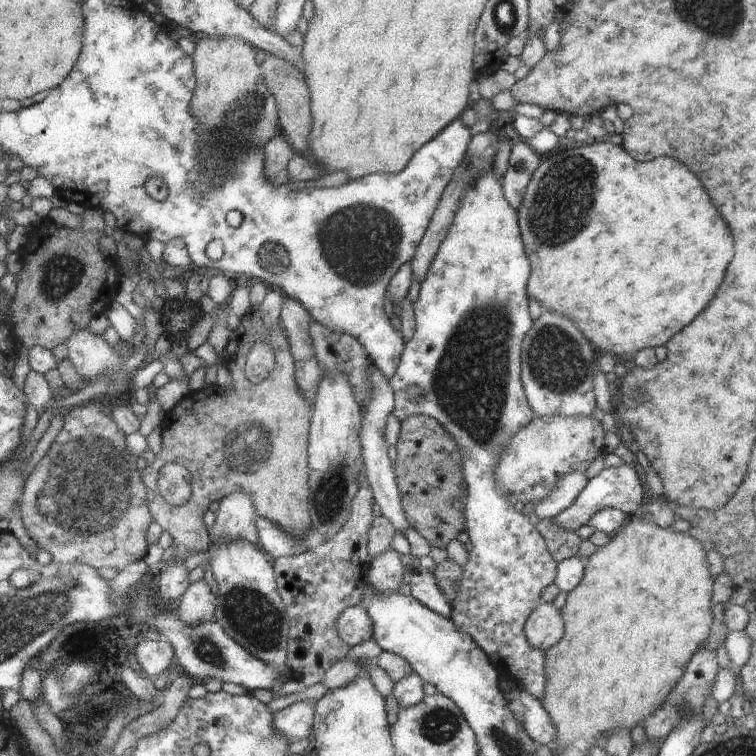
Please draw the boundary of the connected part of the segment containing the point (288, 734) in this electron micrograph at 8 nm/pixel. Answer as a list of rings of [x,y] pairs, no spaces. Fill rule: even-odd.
[[[294,703],[274,714],[275,730],[288,741],[309,739],[314,734],[317,703]]]

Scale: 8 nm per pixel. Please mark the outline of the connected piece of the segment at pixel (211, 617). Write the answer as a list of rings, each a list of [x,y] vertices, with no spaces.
[[[204,579],[192,584],[177,604],[181,617],[188,625],[214,621],[219,610],[219,598]]]

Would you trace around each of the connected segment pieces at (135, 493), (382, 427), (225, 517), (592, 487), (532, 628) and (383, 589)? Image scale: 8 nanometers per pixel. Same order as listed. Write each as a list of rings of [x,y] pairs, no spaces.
[[[101,400],[81,404],[72,408],[70,412],[65,412],[65,426],[58,438],[53,442],[51,449],[45,458],[36,466],[26,483],[26,490],[24,492],[21,510],[23,514],[23,521],[30,536],[37,542],[42,550],[48,550],[52,554],[53,562],[60,564],[76,564],[85,563],[86,565],[99,568],[114,568],[117,571],[122,571],[126,566],[130,566],[133,562],[143,560],[148,556],[148,534],[152,534],[153,515],[149,508],[149,489],[143,480],[143,472],[141,469],[140,456],[130,452],[128,446],[128,435],[123,427],[119,426],[116,419],[110,416],[108,412],[104,412]]]
[[[377,367],[372,372],[372,398],[366,406],[366,414],[364,415],[364,428],[361,440],[363,442],[363,454],[367,467],[367,480],[371,483],[371,490],[375,492],[377,504],[381,507],[383,515],[385,515],[396,528],[398,533],[402,535],[408,534],[411,527],[411,521],[408,512],[403,504],[403,495],[398,483],[397,470],[394,470],[392,458],[390,458],[390,444],[386,438],[386,428],[388,428],[388,420],[390,416],[395,414],[397,409],[396,390],[393,386],[391,378],[388,378],[384,371]]]
[[[239,491],[239,492],[235,492],[235,494],[232,494],[232,495],[230,495],[230,496],[228,496],[226,499],[224,499],[224,500],[221,502],[221,508],[220,508],[219,512],[218,512],[216,515],[217,515],[216,524],[215,524],[214,526],[212,526],[212,528],[210,528],[210,530],[209,530],[211,542],[210,542],[210,548],[208,549],[208,551],[207,551],[206,553],[209,553],[209,550],[211,549],[211,546],[212,546],[214,543],[217,543],[220,539],[228,539],[229,541],[233,541],[233,540],[236,539],[236,538],[244,538],[244,539],[249,539],[252,543],[255,543],[256,545],[260,545],[261,537],[260,537],[259,527],[257,526],[257,523],[259,522],[259,518],[261,517],[261,515],[259,514],[259,511],[258,511],[258,508],[256,507],[255,501],[252,499],[252,496],[251,496],[249,493],[246,493],[245,491]]]
[[[620,464],[615,467],[604,467],[604,469],[594,478],[587,482],[587,485],[580,492],[574,504],[564,510],[563,513],[552,518],[552,522],[564,530],[577,531],[580,526],[588,524],[588,521],[599,512],[606,508],[616,508],[625,512],[628,516],[638,515],[642,510],[642,482],[638,477],[638,466],[631,464]]]
[[[542,602],[527,624],[528,640],[532,646],[547,651],[564,638],[561,611],[553,603]]]
[[[388,550],[370,564],[369,584],[379,593],[394,593],[405,582],[406,568],[398,550]]]

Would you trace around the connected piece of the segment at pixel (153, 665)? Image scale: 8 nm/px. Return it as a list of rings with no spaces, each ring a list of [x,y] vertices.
[[[144,640],[136,650],[136,656],[146,675],[152,678],[166,675],[176,662],[175,647],[167,640],[158,642]]]

